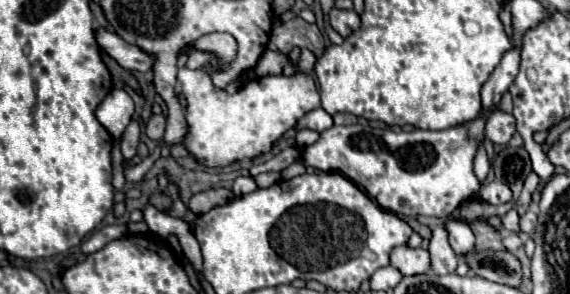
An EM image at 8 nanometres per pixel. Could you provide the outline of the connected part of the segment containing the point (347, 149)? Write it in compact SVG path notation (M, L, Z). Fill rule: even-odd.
M521 42L513 46L481 88L481 112L475 120L441 132L397 132L373 126L333 126L303 150L303 164L323 172L339 172L361 186L377 204L401 216L449 216L463 202L479 194L481 184L473 172L473 158L485 138L485 120L519 72ZM419 164L419 166L403 166Z

